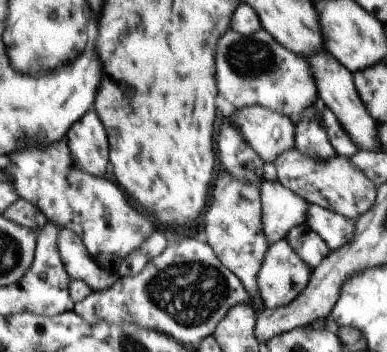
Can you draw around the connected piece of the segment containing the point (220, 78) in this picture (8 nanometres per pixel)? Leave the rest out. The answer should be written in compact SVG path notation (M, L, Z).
M227 28L215 46L215 84L217 95L235 109L260 106L291 119L319 103L307 60L283 48L265 29L243 36Z

